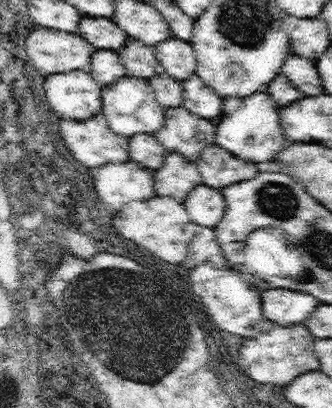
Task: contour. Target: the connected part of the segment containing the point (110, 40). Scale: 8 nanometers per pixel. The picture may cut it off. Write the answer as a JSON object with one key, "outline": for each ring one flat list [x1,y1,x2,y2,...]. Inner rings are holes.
{"outline":[[84,16,78,25,78,33,98,50,120,49,130,38,112,19,106,19,106,17,90,19]]}

